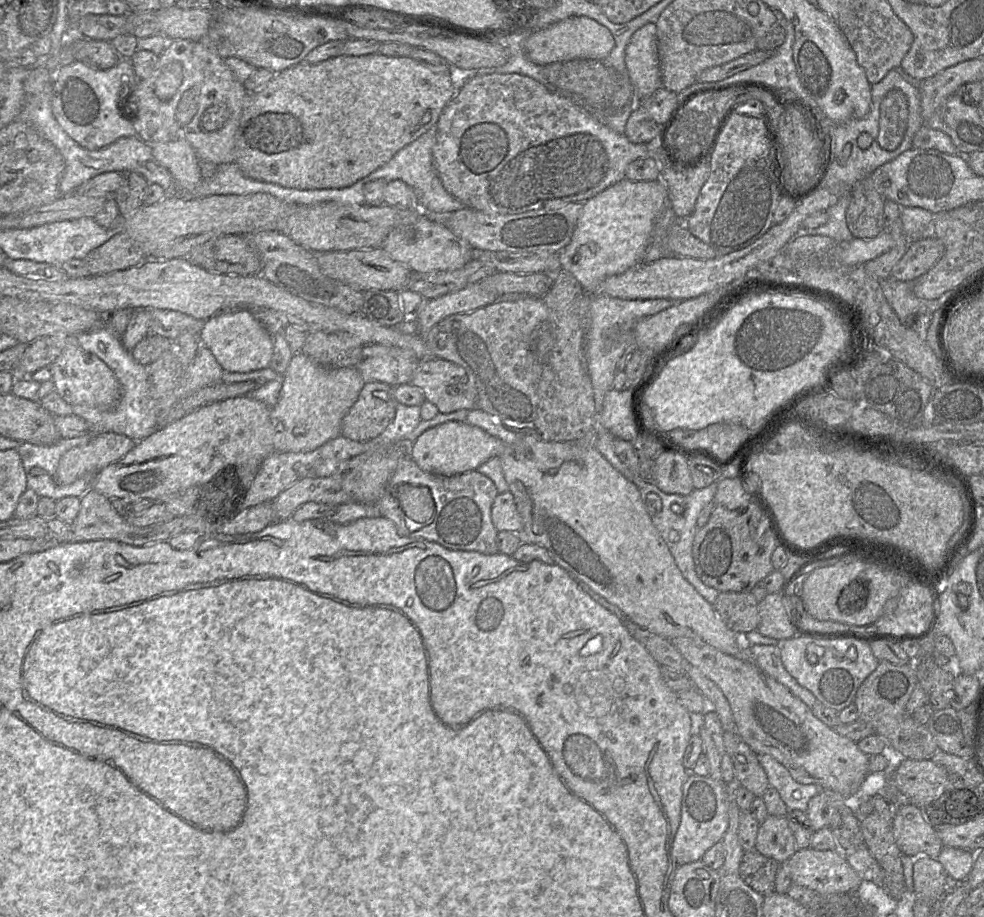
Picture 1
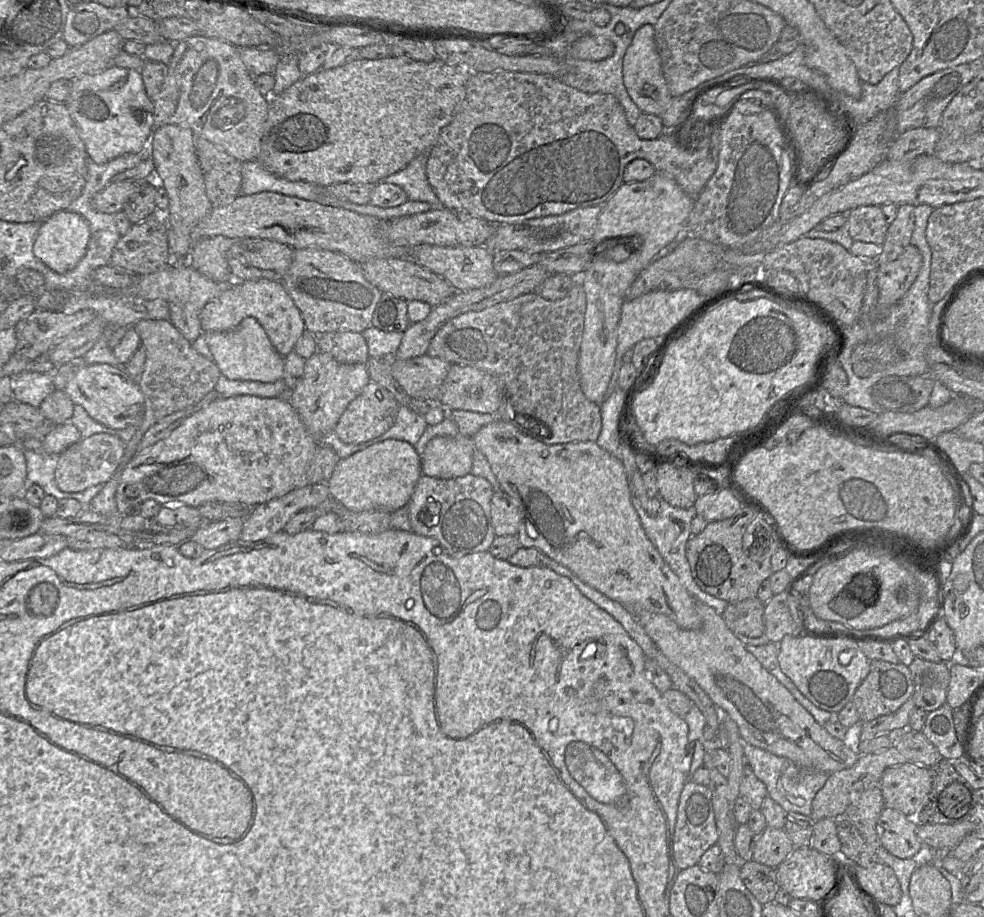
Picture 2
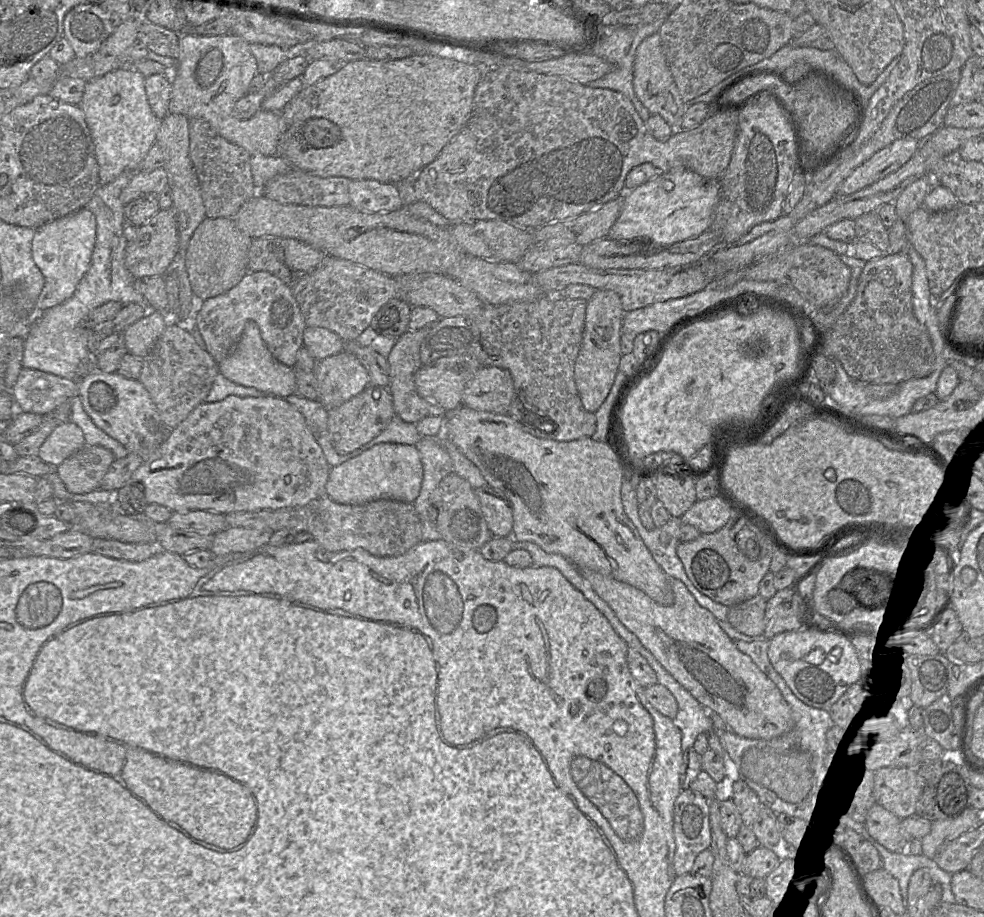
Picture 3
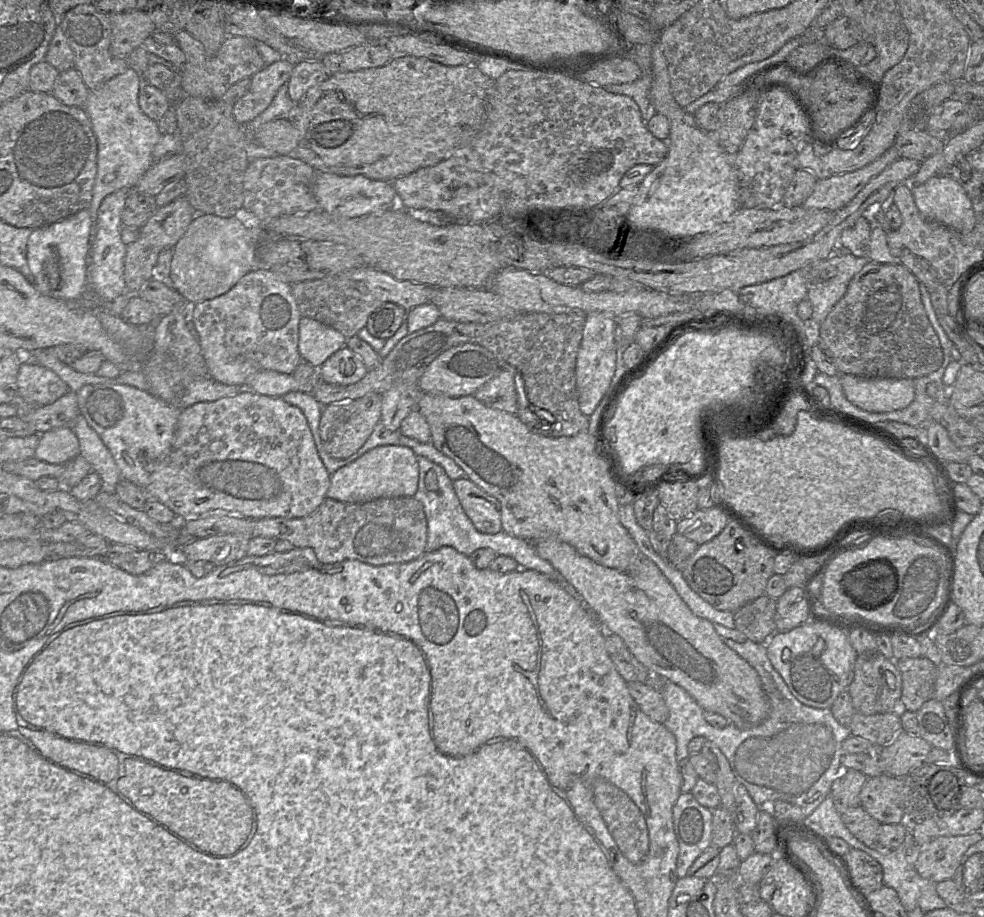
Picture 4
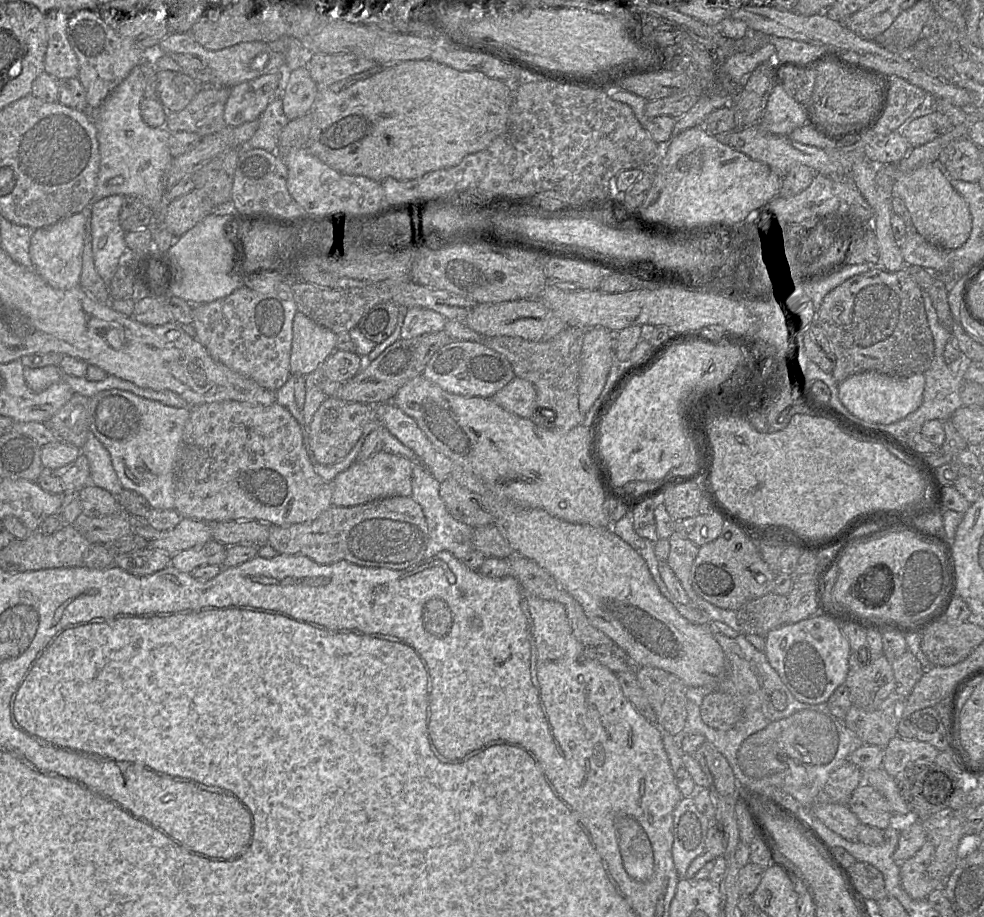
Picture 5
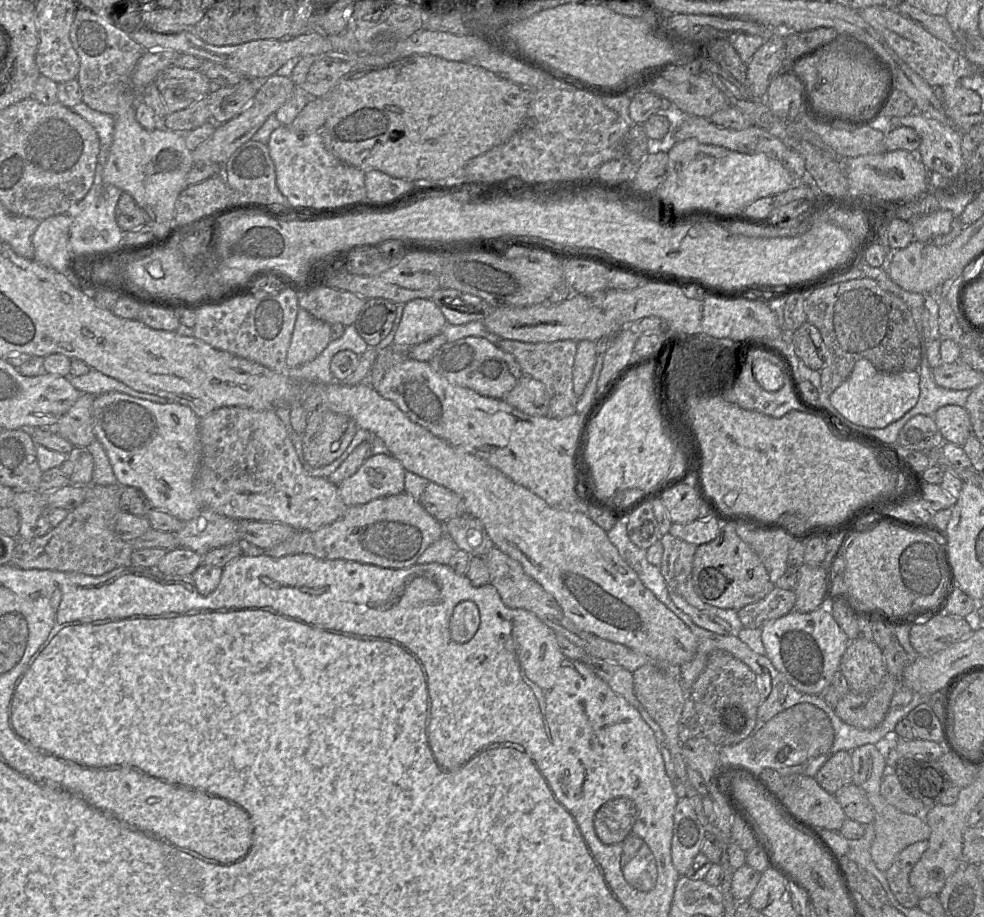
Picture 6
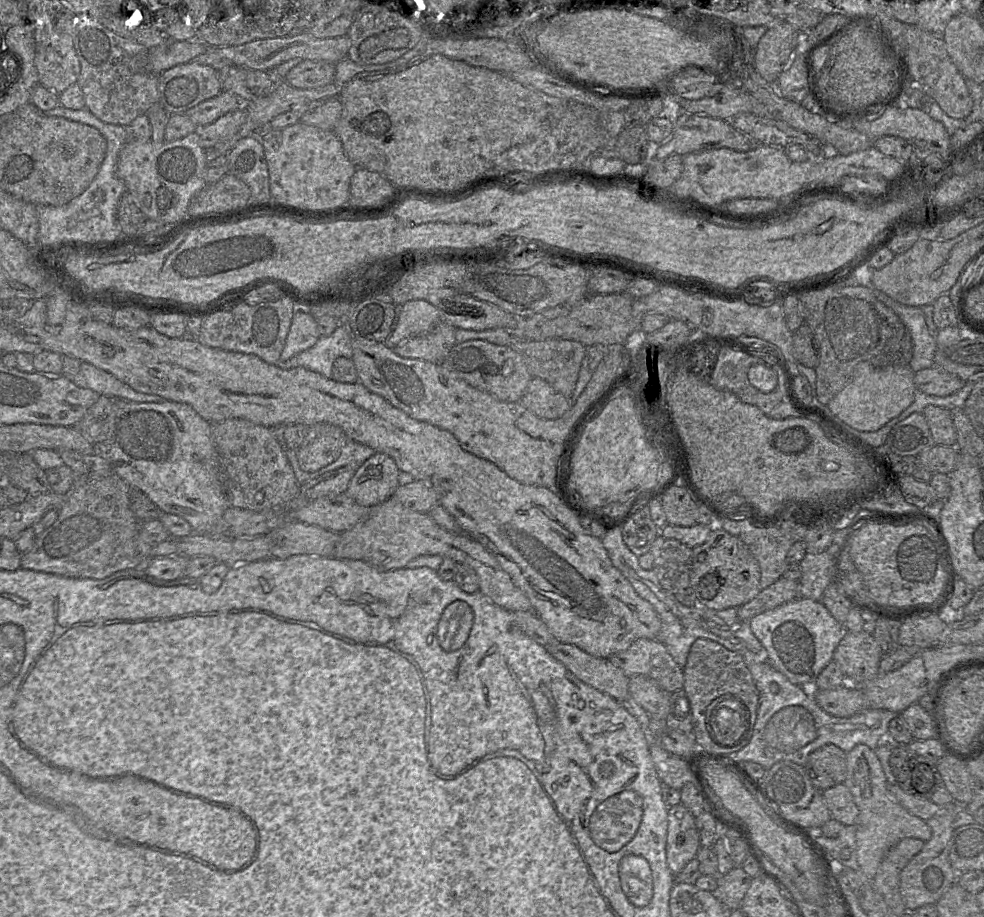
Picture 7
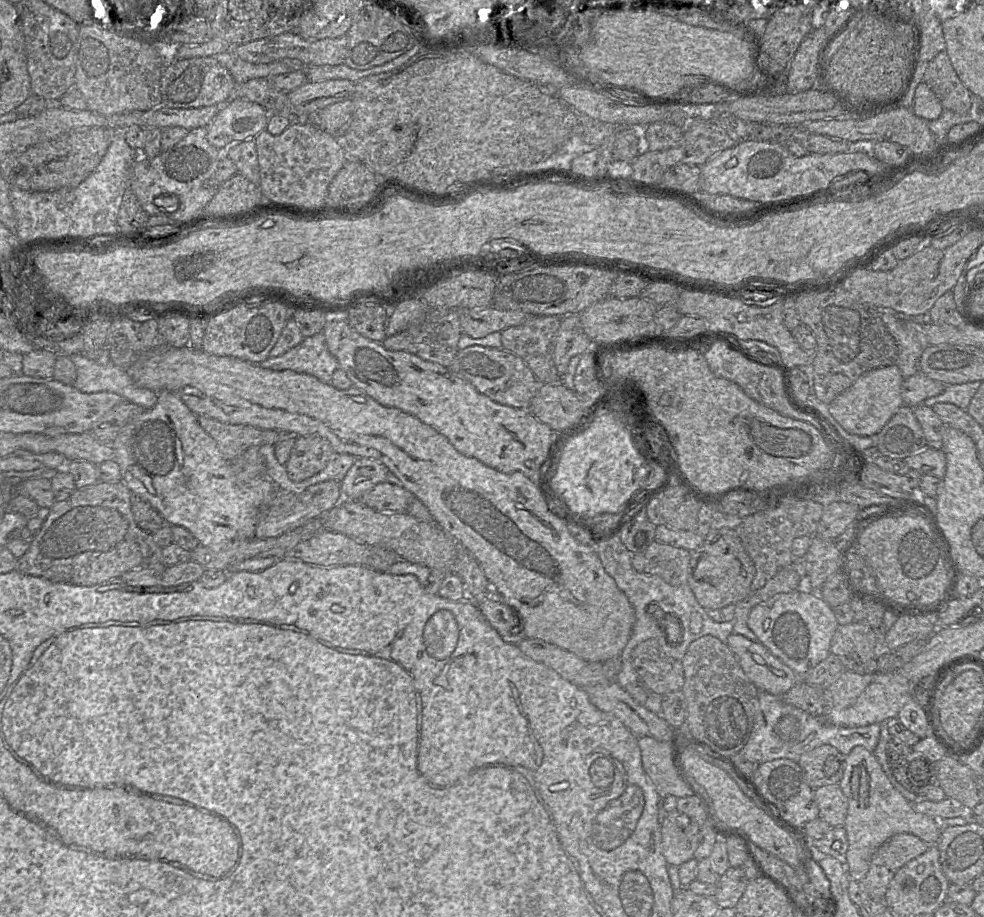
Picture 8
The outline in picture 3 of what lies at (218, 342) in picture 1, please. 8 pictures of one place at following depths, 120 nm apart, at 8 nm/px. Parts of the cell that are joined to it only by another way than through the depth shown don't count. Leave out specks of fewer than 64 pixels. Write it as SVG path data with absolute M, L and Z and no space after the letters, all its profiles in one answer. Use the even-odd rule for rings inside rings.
M248 321L235 349L219 364L219 372L228 380L247 387L253 387L269 396L286 398L296 394L297 384L295 368L288 367L277 361L263 341L258 325Z

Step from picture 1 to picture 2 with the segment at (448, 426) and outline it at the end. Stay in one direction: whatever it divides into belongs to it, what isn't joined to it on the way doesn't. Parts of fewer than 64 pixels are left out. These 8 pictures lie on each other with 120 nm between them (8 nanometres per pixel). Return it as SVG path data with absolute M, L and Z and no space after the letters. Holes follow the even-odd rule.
M434 437L419 456L422 474L440 479L470 474L475 450L471 437Z

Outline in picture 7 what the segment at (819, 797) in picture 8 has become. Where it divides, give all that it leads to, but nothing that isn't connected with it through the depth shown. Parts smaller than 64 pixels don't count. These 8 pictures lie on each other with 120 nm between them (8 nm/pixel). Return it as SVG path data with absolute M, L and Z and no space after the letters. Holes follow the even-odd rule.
M844 783L824 790L822 796L832 819L846 826L855 825L859 810L849 788Z

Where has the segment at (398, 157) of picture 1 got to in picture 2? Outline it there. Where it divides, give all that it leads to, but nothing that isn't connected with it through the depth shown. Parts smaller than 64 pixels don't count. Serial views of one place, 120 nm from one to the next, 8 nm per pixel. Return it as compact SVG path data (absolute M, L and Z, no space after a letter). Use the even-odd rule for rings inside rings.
M428 154L419 155L405 168L384 178L381 182L399 186L407 194L408 200L440 207L440 201L427 180L427 157Z

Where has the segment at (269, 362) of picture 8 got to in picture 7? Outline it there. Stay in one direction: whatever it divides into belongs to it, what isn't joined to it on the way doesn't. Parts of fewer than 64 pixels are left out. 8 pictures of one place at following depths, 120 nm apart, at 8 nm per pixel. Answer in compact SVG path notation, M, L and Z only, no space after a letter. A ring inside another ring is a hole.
M340 324L329 336L320 336L311 348L278 362L283 369L304 367L332 379L332 366L338 357L352 357L353 336L346 324Z

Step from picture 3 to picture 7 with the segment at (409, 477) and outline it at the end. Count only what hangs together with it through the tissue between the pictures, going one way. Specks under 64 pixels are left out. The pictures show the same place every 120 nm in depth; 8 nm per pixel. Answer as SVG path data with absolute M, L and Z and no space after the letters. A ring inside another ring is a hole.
M377 452L357 468L345 493L359 505L372 507L393 495L400 485L399 472L393 458Z

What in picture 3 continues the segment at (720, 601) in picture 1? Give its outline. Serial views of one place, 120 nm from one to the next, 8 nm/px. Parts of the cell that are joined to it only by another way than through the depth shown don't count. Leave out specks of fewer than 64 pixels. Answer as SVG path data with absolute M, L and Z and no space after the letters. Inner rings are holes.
M761 595L730 606L727 620L739 632L755 637L763 637L766 628L766 603Z

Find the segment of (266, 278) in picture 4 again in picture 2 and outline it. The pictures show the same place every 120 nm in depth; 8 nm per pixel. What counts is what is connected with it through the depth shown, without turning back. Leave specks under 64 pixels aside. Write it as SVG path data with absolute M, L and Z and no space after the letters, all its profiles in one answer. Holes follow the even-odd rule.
M267 279L231 281L231 285L209 301L199 312L202 334L226 332L236 328L246 317L254 317L265 330L276 351L286 356L306 331L302 315L280 281Z

